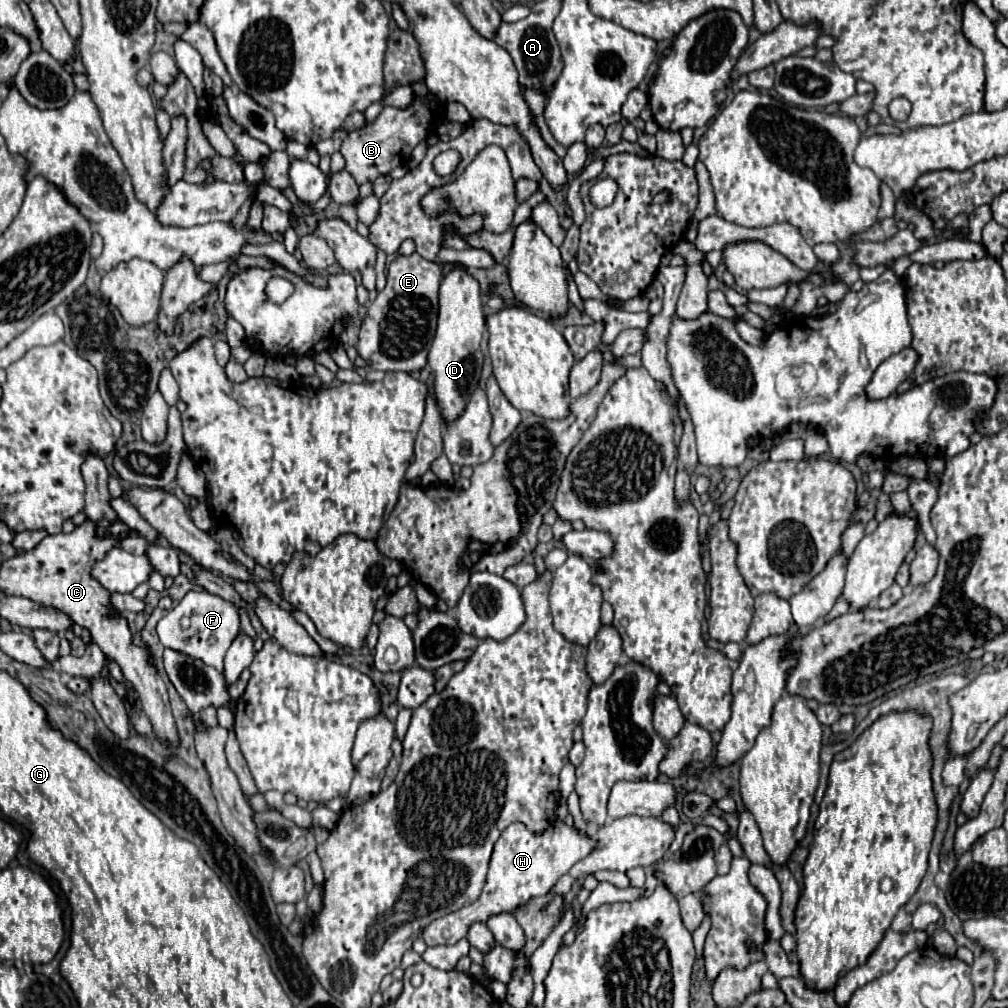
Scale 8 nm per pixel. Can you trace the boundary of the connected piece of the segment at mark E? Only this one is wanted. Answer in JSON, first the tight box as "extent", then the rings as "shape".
{"extent":[358,252,442,372],"shape":[[[418,252],[410,256],[398,254],[390,262],[386,288],[378,292],[378,298],[368,306],[368,316],[360,328],[358,354],[370,368],[384,372],[414,372],[426,366],[436,332],[440,280],[442,270],[438,264],[418,256]]]}

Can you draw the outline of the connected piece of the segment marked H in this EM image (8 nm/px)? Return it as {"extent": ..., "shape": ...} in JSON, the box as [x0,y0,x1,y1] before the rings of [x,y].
{"extent":[422,820,594,946],"shape":[[[556,820],[546,832],[540,834],[530,832],[524,824],[510,824],[494,844],[486,884],[480,898],[472,906],[464,906],[430,922],[422,930],[426,946],[434,946],[434,936],[438,938],[438,944],[452,944],[456,942],[456,936],[466,936],[468,926],[474,920],[488,920],[494,914],[512,912],[516,906],[528,902],[530,898],[550,892],[560,876],[564,876],[578,860],[586,858],[592,850],[594,840],[588,834],[576,830],[574,826],[566,826],[560,820]]]}

